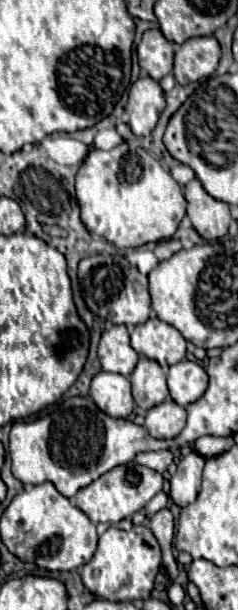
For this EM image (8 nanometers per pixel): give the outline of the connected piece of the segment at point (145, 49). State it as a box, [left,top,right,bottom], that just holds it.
[136,30,174,80]

